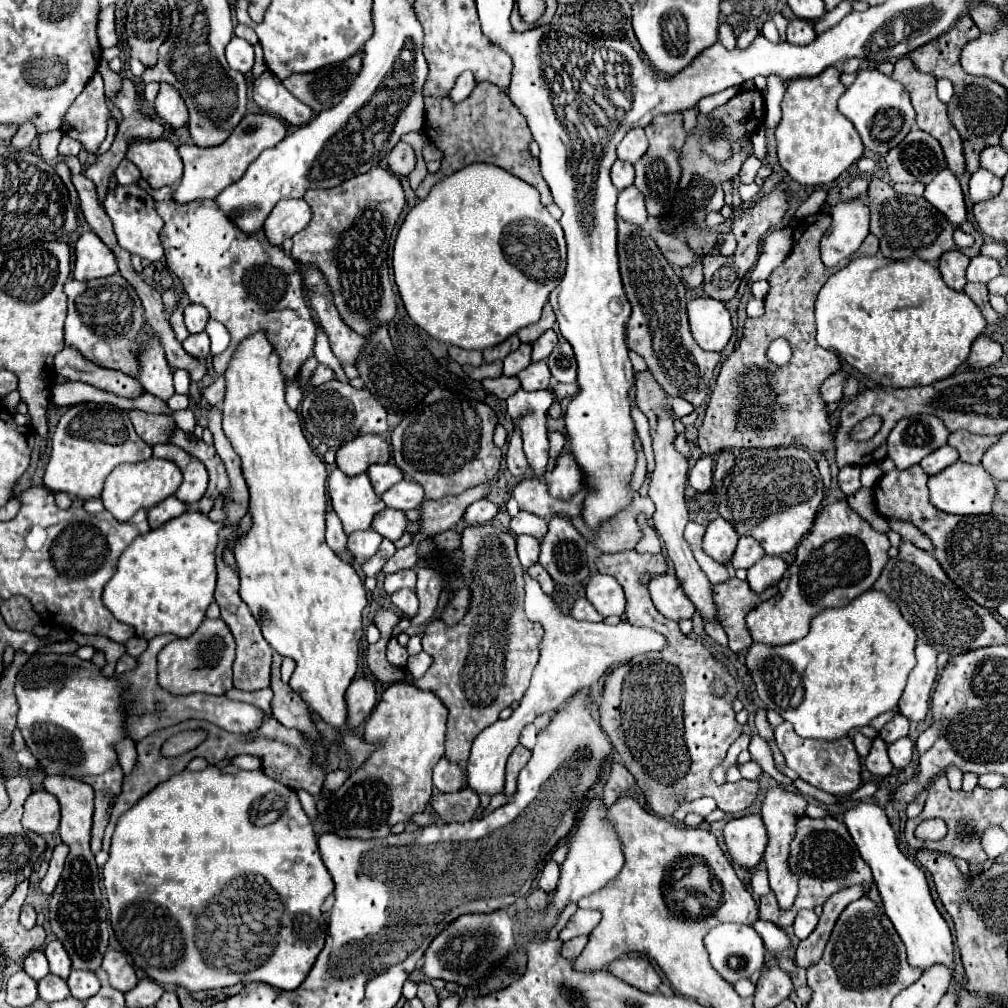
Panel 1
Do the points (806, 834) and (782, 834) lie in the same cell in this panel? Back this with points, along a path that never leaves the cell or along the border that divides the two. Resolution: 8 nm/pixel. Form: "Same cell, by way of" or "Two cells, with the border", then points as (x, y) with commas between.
Two cells, with the border (799, 889), (798, 877), (791, 871), (790, 868), (790, 844), (791, 841), (793, 841), (794, 836), (796, 835), (797, 821), (801, 817), (806, 816)

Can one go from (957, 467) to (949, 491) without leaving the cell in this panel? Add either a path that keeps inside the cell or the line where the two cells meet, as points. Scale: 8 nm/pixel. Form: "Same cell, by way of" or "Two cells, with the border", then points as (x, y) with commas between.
Same cell, by way of (952, 485)

